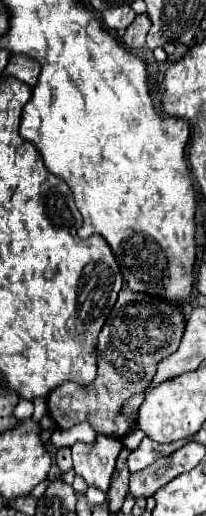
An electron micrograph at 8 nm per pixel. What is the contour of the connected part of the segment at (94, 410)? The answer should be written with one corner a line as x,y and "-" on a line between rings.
122,287
116,305
112,307
110,317
106,319
98,335
96,381
86,387
72,387
68,383
54,389
54,393
50,393
50,397
46,399
50,417
60,429
70,429
86,421
96,433
114,437
126,435
134,423
122,421
122,417
118,417
118,409
130,395
146,389
146,385
156,373
156,365
178,349
180,339
184,335
184,327
186,317
178,301
168,301
164,297
152,297
146,293
132,293
130,289

